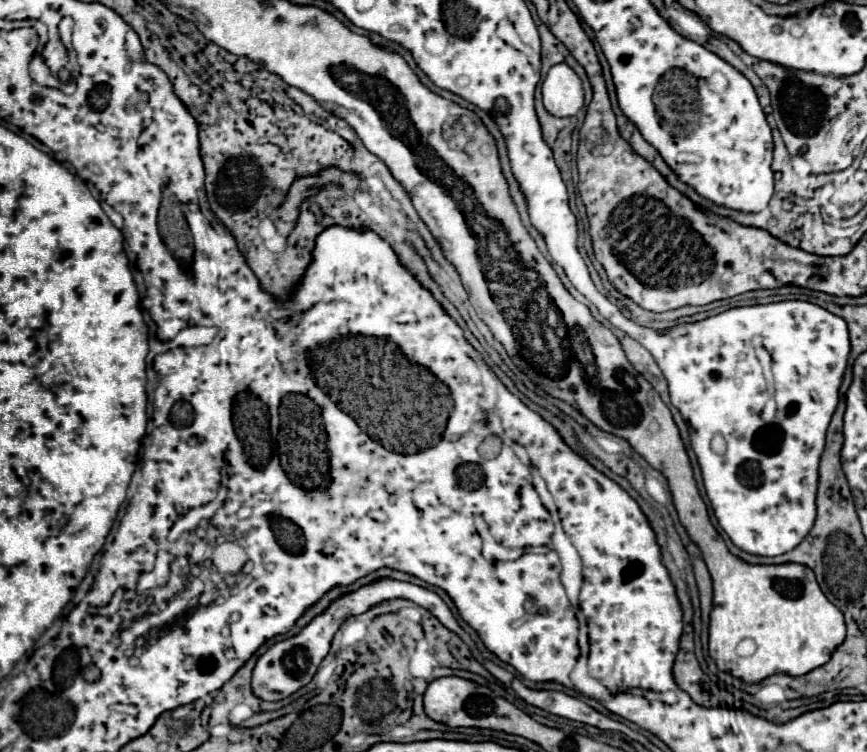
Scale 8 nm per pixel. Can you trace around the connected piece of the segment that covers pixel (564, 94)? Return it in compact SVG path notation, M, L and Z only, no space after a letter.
M565 62L551 66L543 80L543 104L553 116L575 116L583 106L583 86L579 76Z

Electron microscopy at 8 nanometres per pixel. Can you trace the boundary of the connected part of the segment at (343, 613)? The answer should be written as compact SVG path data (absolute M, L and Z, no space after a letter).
M377 578L365 586L361 586L359 590L355 592L349 592L349 594L343 594L339 596L337 600L333 600L325 612L321 612L319 616L315 616L297 636L289 638L289 640L281 640L281 642L275 642L263 656L259 656L257 664L255 664L255 670L253 670L253 682L251 682L251 688L255 692L255 696L259 696L261 700L281 700L281 698L287 698L291 696L295 690L303 688L305 684L311 682L319 662L327 656L329 652L329 646L331 646L331 640L337 632L337 628L349 618L349 616L357 616L357 614L363 614L365 610L369 610L371 606L383 602L383 600L391 600L391 598L407 598L423 608L427 608L445 628L449 628L451 632L455 632L467 646L469 646L469 636L467 632L457 624L453 612L449 610L449 606L441 600L441 596L433 590L427 590L423 586L417 586L417 584L411 584L411 582L399 582L399 580L393 580L393 578Z

